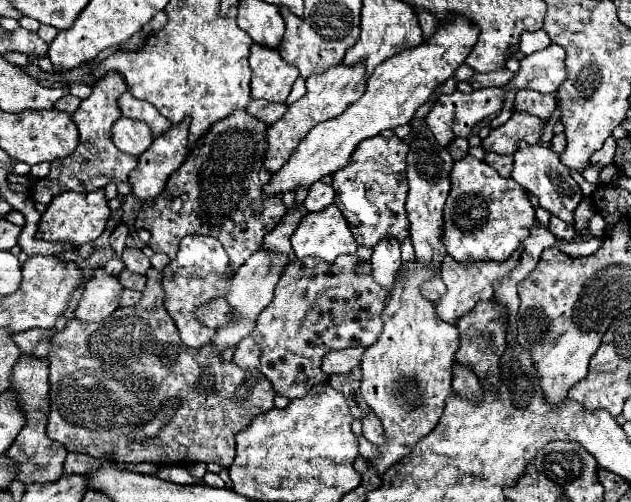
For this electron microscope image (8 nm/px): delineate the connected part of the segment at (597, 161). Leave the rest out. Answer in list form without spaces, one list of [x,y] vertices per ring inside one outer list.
[[[609,137],[605,141],[605,145],[591,155],[591,159],[589,159],[591,167],[607,167],[607,165],[611,165],[613,163],[613,155],[615,155],[615,139]]]

